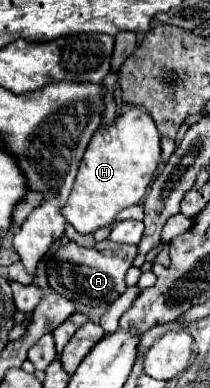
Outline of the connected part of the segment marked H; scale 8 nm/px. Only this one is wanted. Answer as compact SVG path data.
M131 108L129 112L119 114L115 124L93 134L81 160L71 196L61 210L63 216L79 234L91 234L103 226L115 224L115 218L123 208L141 202L157 174L159 160L161 134L153 124L153 118L141 108Z

